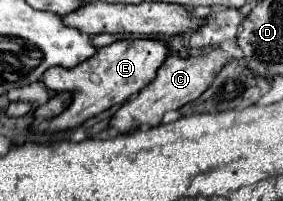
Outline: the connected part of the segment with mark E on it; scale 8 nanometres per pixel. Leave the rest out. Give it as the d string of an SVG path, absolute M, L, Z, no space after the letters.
M144 37L120 39L110 45L98 47L90 59L82 61L80 65L76 65L72 69L50 67L42 75L44 85L52 91L70 91L74 95L74 99L72 99L70 107L64 113L60 113L56 119L42 121L40 125L34 123L32 129L40 131L40 133L56 133L56 131L74 129L74 127L80 127L90 117L100 115L102 111L106 111L114 105L122 105L134 93L138 93L144 85L154 81L160 65L166 61L168 55L170 55L170 49L160 39L144 39Z

